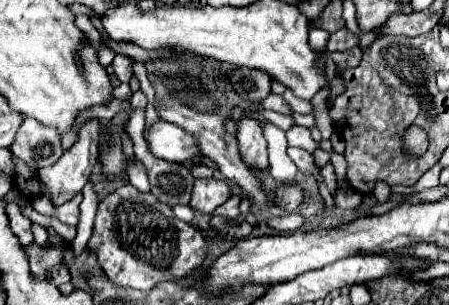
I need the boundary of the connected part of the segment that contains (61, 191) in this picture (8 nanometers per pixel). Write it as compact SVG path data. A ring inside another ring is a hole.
M90 121L90 125L82 129L78 143L74 143L56 161L56 165L38 169L38 179L46 187L46 195L50 197L52 205L60 207L78 191L82 191L96 163L98 163L98 125Z

